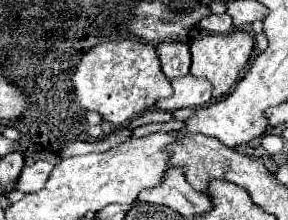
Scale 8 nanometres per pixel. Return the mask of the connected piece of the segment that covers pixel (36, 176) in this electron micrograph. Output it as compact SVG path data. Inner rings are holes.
M35 161L31 165L23 167L23 173L17 181L17 189L23 193L35 193L41 191L53 171L53 165L49 161Z

